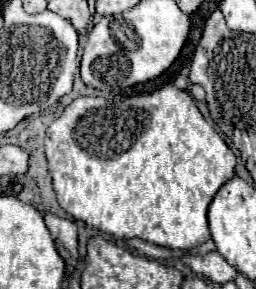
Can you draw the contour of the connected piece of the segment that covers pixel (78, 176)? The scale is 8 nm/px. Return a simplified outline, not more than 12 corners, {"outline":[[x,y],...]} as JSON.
{"outline":[[186,90],[80,96],[58,204],[156,246],[208,240],[236,156]]}

